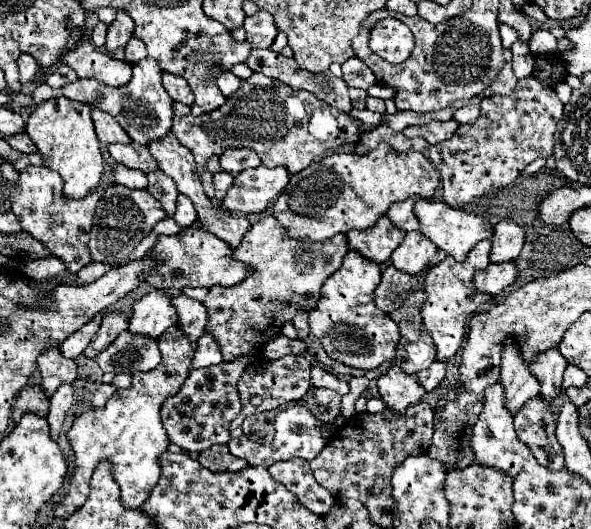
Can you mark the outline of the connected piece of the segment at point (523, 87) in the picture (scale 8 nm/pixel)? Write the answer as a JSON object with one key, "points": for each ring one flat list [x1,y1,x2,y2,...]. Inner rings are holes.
{"points":[[533,75,519,79,513,93,507,97,491,95,491,97,481,99,481,115,473,125,461,125,461,129,457,129,457,133,451,139,429,147,429,161,441,175,443,201,453,207,467,205,475,199,481,199,513,183,523,173,523,169,537,157,549,157,555,145,555,137,553,137,555,125,561,119,561,115,563,115,563,103,557,99,553,87,543,85]]}

